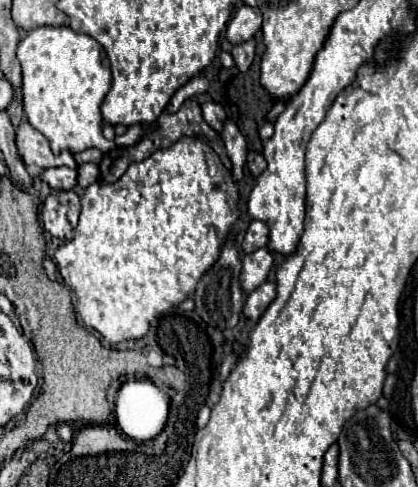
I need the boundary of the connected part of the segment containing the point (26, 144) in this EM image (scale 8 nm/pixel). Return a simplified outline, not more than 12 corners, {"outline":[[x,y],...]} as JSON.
{"outline":[[27,121],[17,129],[25,165],[77,169],[69,149],[53,155],[49,141]]}

